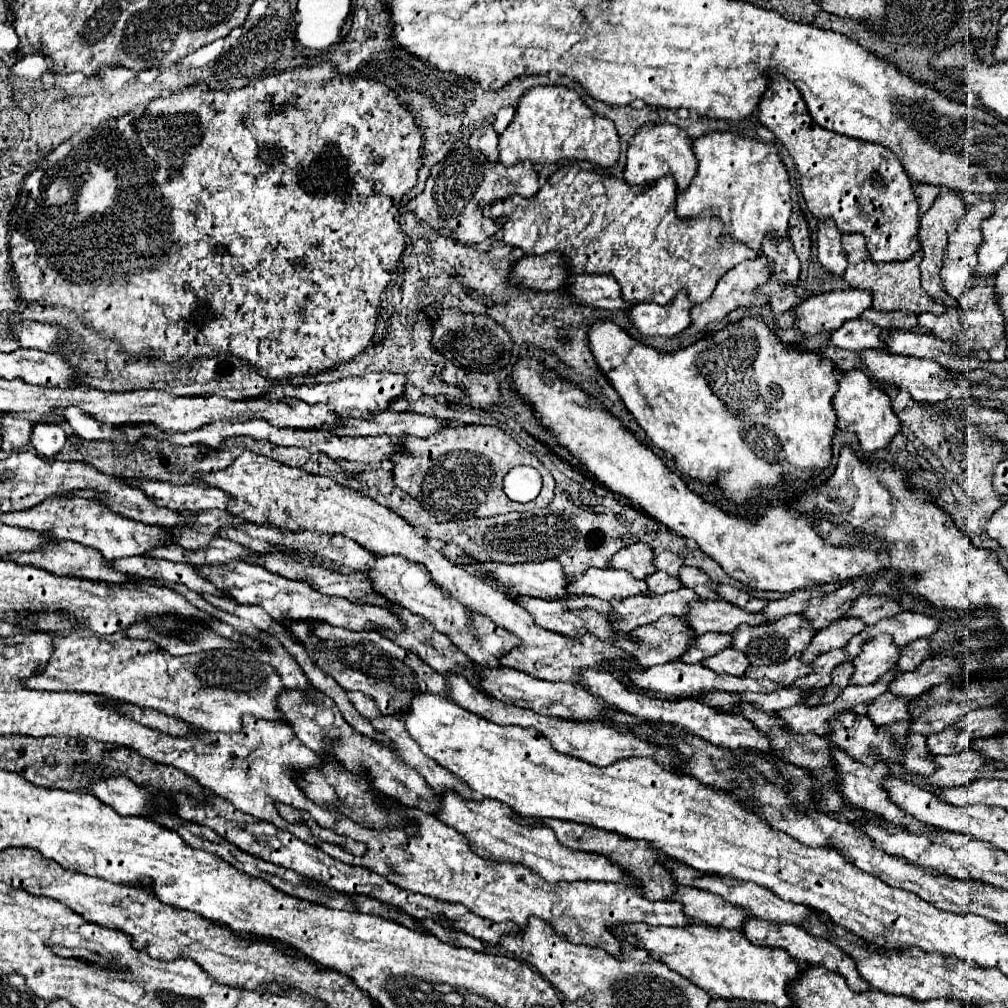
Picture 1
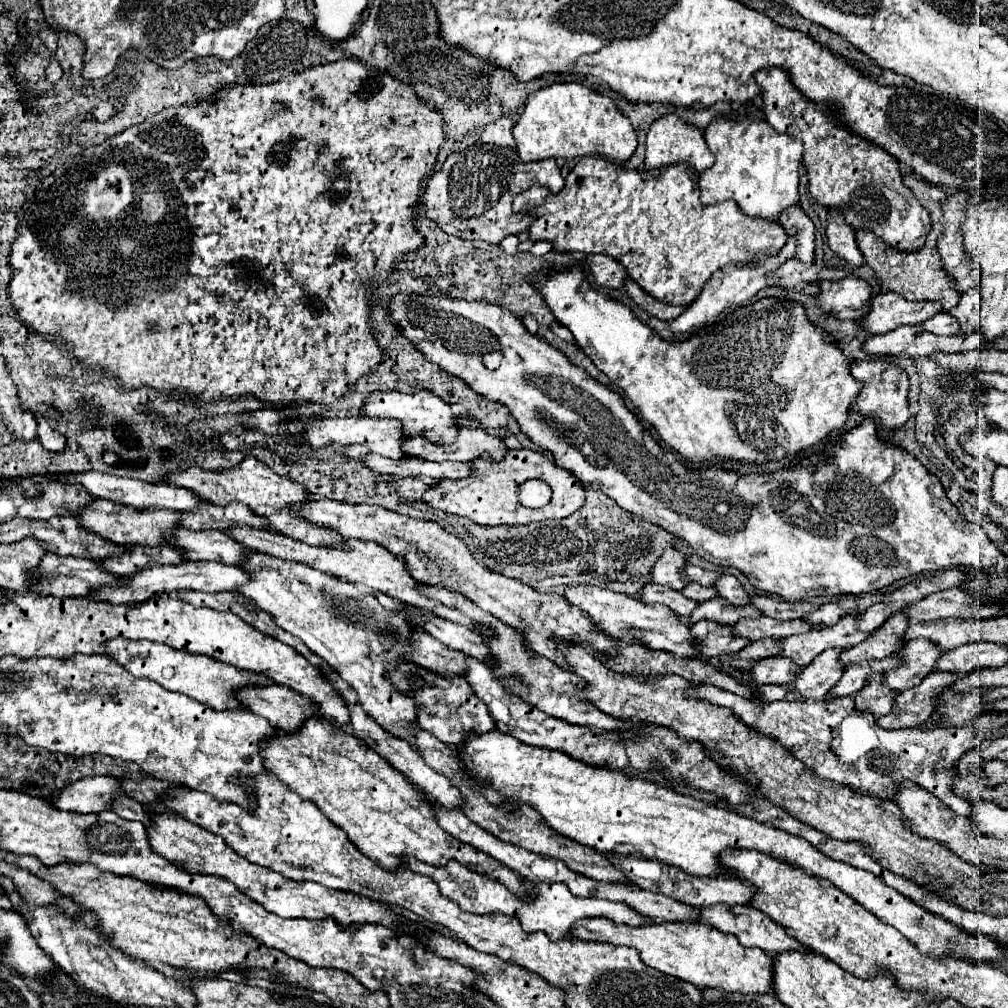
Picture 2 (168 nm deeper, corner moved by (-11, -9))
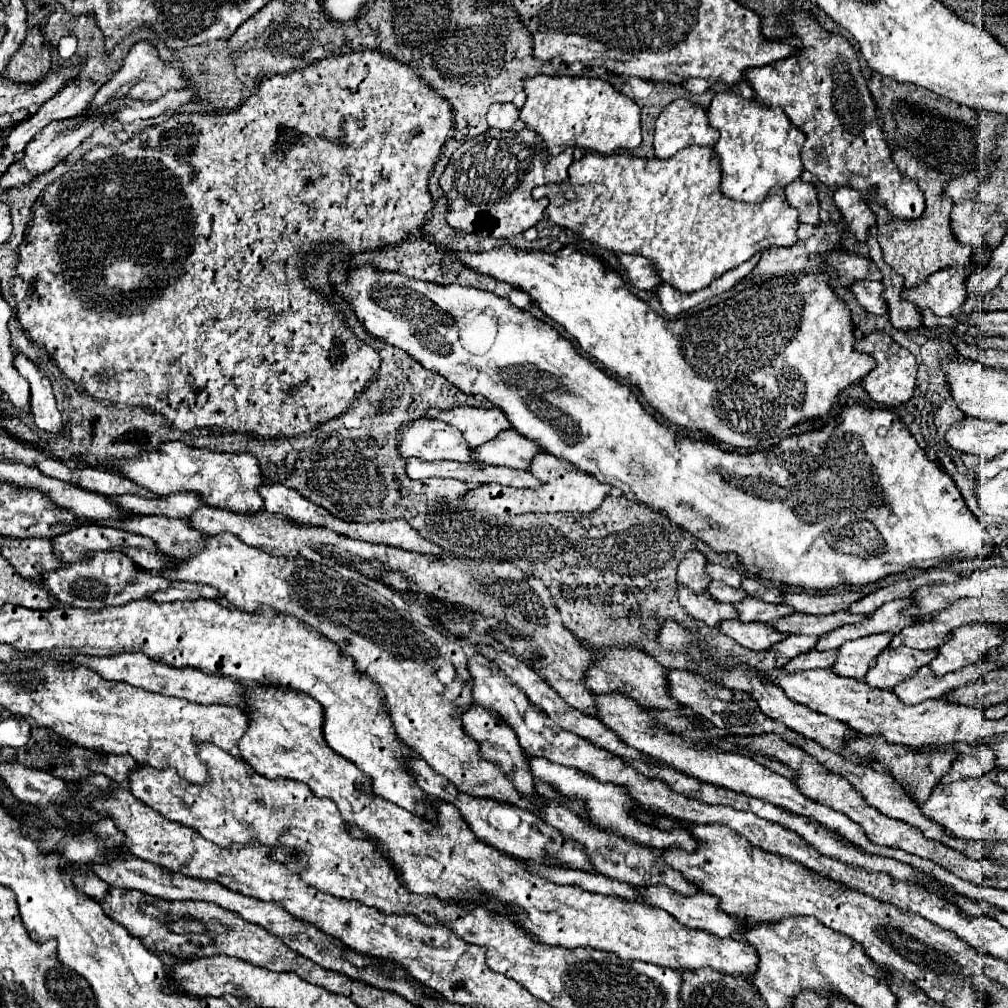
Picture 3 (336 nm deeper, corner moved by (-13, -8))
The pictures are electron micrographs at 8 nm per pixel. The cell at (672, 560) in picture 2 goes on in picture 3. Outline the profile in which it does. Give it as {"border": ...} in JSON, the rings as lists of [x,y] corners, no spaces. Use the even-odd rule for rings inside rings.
{"border":[[[688,551],[676,569],[676,583],[690,587],[694,593],[704,593],[708,583],[712,581],[706,575],[704,565],[706,565],[706,557],[700,551]]]}

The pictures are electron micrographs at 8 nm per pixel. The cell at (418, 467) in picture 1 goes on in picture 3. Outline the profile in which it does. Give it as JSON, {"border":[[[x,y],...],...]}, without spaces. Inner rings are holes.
{"border":[[[550,453],[534,455],[530,469],[528,469],[538,481],[538,487],[528,489],[514,489],[514,487],[502,487],[502,485],[480,485],[476,489],[470,489],[462,501],[468,511],[474,513],[490,513],[490,515],[524,515],[524,513],[590,513],[594,511],[602,499],[608,495],[610,485],[600,483],[592,475],[578,473],[574,467],[570,467],[566,461],[556,459]]]}

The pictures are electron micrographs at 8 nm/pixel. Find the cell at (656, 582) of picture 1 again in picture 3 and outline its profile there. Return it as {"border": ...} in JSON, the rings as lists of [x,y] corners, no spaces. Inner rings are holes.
{"border":[[[712,581],[706,589],[714,599],[718,601],[728,601],[728,603],[736,603],[736,601],[742,601],[746,597],[746,593],[742,589],[734,589],[734,587],[728,587],[726,583],[722,581]]]}

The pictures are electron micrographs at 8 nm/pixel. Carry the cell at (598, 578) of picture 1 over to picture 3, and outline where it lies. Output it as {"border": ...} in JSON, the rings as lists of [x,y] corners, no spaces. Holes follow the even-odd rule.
{"border":[[[678,585],[676,599],[690,617],[706,623],[708,627],[716,627],[720,621],[726,619],[736,619],[736,611],[730,603],[720,603],[712,599],[708,593],[692,593],[688,587]]]}

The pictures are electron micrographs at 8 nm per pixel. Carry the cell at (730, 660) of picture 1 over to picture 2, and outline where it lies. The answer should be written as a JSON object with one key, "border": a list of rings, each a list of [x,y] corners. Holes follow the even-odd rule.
{"border":[[[774,656],[774,658],[758,660],[756,666],[752,668],[752,674],[754,674],[754,682],[760,686],[762,684],[790,684],[792,680],[796,680],[800,670],[802,668],[796,668],[792,660],[784,656]]]}

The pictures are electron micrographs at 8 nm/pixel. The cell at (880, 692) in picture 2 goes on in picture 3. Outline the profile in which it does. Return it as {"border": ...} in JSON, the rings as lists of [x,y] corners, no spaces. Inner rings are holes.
{"border":[[[984,661],[978,665],[970,665],[966,669],[960,669],[956,673],[944,675],[944,677],[934,677],[934,675],[930,675],[928,667],[920,667],[916,671],[916,675],[912,675],[910,679],[904,679],[896,687],[892,687],[892,691],[904,705],[914,705],[914,703],[920,703],[926,699],[938,699],[944,693],[948,693],[956,687],[962,687],[966,683],[974,683],[992,669],[994,669],[994,663]]]}

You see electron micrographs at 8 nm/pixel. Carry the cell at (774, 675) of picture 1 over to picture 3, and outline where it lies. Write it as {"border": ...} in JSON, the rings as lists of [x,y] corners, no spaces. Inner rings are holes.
{"border":[[[876,633],[854,641],[846,641],[838,649],[838,657],[830,667],[830,671],[842,677],[864,679],[868,667],[874,665],[876,655],[886,649],[886,643],[890,643],[890,639],[892,639],[892,633]]]}

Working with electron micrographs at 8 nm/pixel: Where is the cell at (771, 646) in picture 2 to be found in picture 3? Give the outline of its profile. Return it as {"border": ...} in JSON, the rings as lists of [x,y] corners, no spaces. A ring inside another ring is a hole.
{"border":[[[788,635],[786,639],[782,639],[780,643],[776,643],[772,647],[772,651],[780,653],[780,655],[786,655],[788,659],[792,659],[794,655],[800,655],[800,653],[806,653],[814,647],[814,643],[818,641],[818,637],[802,637],[802,635]]]}

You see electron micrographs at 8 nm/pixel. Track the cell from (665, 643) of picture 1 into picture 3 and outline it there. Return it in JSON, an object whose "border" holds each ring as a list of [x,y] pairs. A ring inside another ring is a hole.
{"border":[[[738,619],[732,621],[722,621],[716,627],[720,633],[732,637],[736,643],[740,643],[746,649],[756,649],[756,651],[764,651],[770,649],[774,643],[782,641],[786,635],[774,631],[772,625],[762,625],[762,623],[744,623]]]}

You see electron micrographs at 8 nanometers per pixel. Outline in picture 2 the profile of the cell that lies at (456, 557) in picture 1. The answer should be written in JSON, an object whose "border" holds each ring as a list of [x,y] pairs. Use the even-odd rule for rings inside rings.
{"border":[[[310,498],[308,502],[302,504],[292,504],[290,510],[308,520],[310,524],[322,526],[322,528],[332,528],[342,534],[342,538],[358,538],[358,540],[372,540],[392,554],[400,556],[406,560],[410,574],[424,584],[444,584],[444,588],[452,592],[464,594],[468,600],[472,600],[476,606],[482,610],[490,612],[504,624],[512,626],[518,630],[530,648],[560,666],[562,670],[572,670],[568,660],[560,656],[556,650],[558,642],[568,642],[568,644],[590,644],[592,652],[598,652],[600,656],[616,656],[618,654],[618,644],[614,642],[612,636],[600,632],[580,608],[568,604],[568,600],[562,594],[542,594],[532,590],[530,586],[522,584],[520,580],[506,578],[498,572],[492,572],[484,566],[480,566],[474,556],[468,552],[462,540],[456,536],[448,534],[440,524],[436,522],[426,522],[426,520],[416,520],[410,516],[402,516],[396,512],[390,512],[386,508],[378,506],[368,506],[368,504],[358,504],[350,506],[344,502],[334,502],[328,498]],[[424,556],[432,556],[436,564],[428,564]]]}

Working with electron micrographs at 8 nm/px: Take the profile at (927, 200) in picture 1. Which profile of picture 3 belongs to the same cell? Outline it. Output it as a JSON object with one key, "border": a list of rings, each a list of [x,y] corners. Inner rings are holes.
{"border":[[[896,149],[892,159],[906,177],[910,177],[918,183],[920,191],[926,197],[926,211],[920,219],[916,219],[912,223],[902,223],[902,221],[890,219],[890,215],[886,215],[886,209],[878,207],[878,205],[872,205],[872,213],[876,215],[878,243],[882,247],[884,261],[888,261],[890,267],[904,277],[906,289],[914,289],[914,287],[926,285],[928,277],[934,275],[936,271],[942,271],[942,269],[954,267],[954,265],[962,265],[962,267],[970,265],[970,249],[962,247],[960,243],[954,243],[954,239],[950,235],[948,217],[952,211],[952,199],[948,199],[944,193],[948,177],[944,173],[940,173],[938,169],[930,167],[926,163],[926,159],[916,157],[916,155],[908,153],[906,149]]]}

